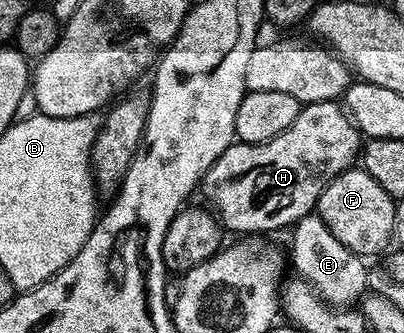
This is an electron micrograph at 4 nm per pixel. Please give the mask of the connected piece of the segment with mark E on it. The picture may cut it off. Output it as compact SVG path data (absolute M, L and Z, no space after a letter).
M317 212L294 222L289 233L288 257L294 260L293 272L303 277L327 303L335 307L350 307L367 292L366 284L370 281L366 274L367 262L358 254L348 251L348 247L344 247L344 243L340 243L340 239L328 231L328 223L324 223Z

